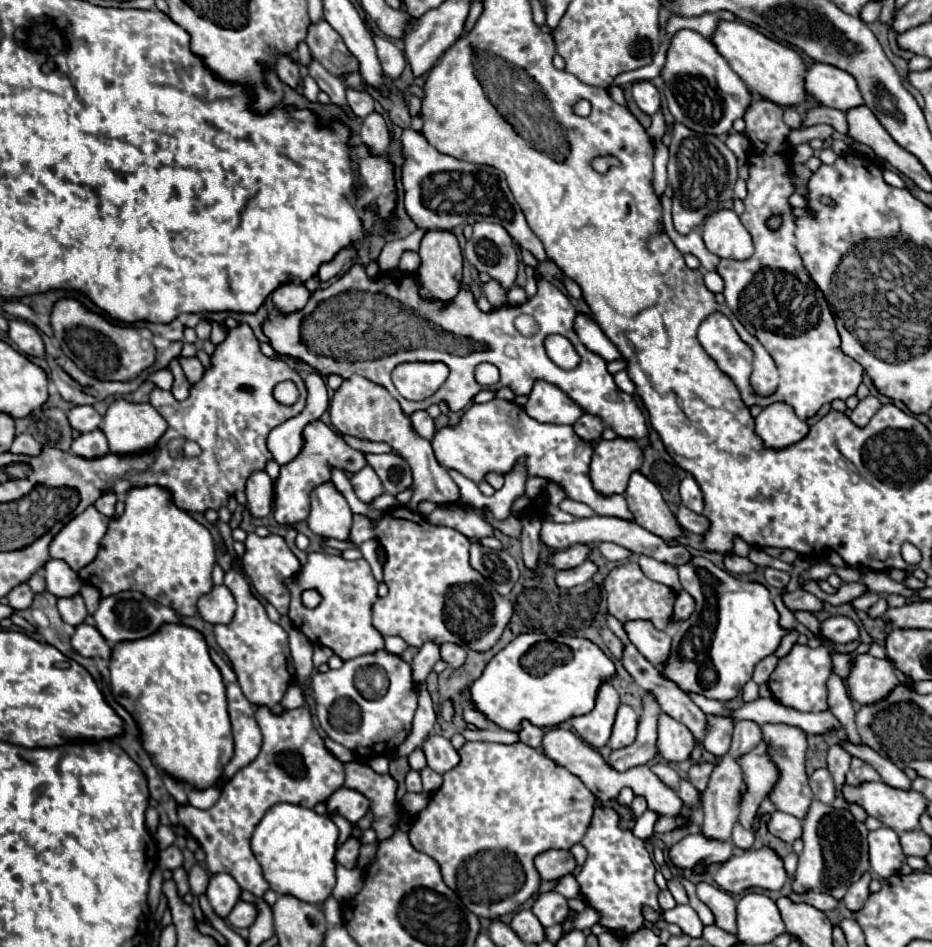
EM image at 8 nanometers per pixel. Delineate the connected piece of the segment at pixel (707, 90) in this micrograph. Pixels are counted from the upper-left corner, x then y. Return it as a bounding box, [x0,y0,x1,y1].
[661,29,751,135]

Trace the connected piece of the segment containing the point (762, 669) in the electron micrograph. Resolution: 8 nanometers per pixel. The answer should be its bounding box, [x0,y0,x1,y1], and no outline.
[753,655,777,683]

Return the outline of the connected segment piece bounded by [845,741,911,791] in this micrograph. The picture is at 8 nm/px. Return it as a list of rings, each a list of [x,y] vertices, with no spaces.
[[[845,741],[845,747],[851,755],[855,757],[861,757],[863,761],[867,761],[869,765],[873,765],[877,769],[877,773],[881,775],[881,779],[889,785],[889,787],[895,787],[895,789],[911,789],[911,779],[905,775],[903,769],[899,769],[897,765],[893,765],[887,757],[881,757],[877,751],[873,751],[871,747],[867,745],[853,745],[849,741]]]

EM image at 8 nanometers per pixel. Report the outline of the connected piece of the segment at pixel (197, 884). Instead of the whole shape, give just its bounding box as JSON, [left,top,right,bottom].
[189,865,209,895]

